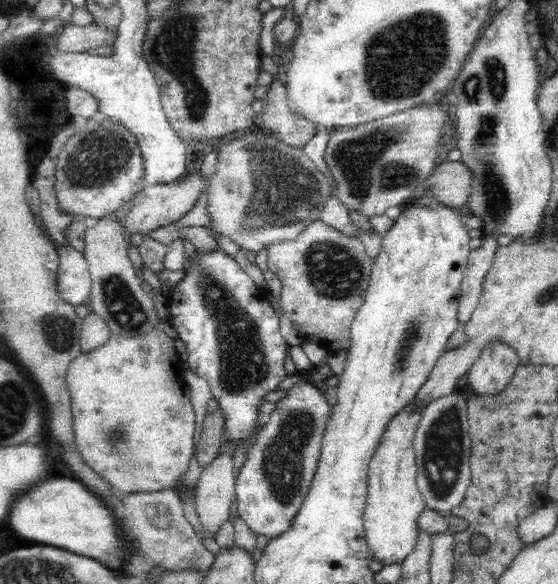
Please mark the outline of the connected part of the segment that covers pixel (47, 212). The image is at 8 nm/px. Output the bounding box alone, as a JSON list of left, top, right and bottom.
[31,171,76,247]

